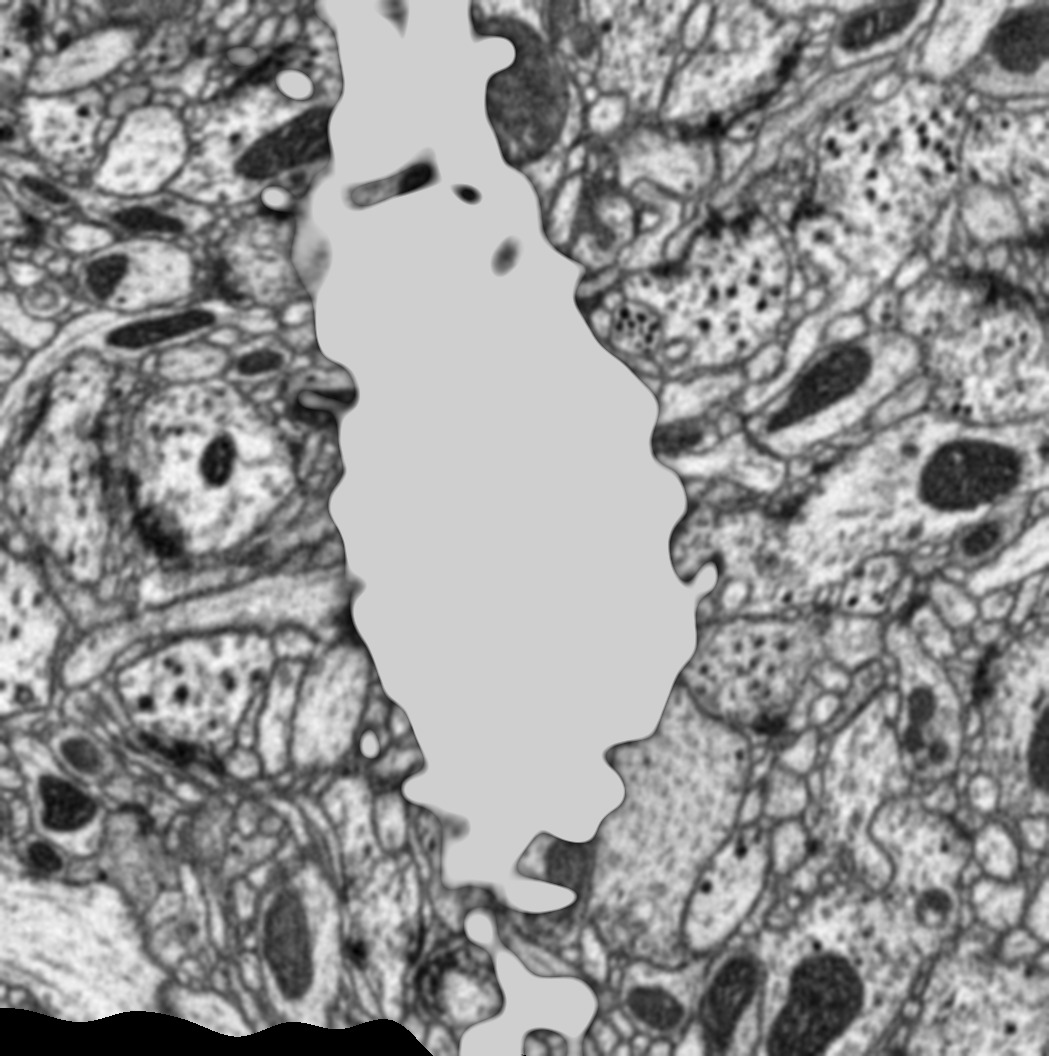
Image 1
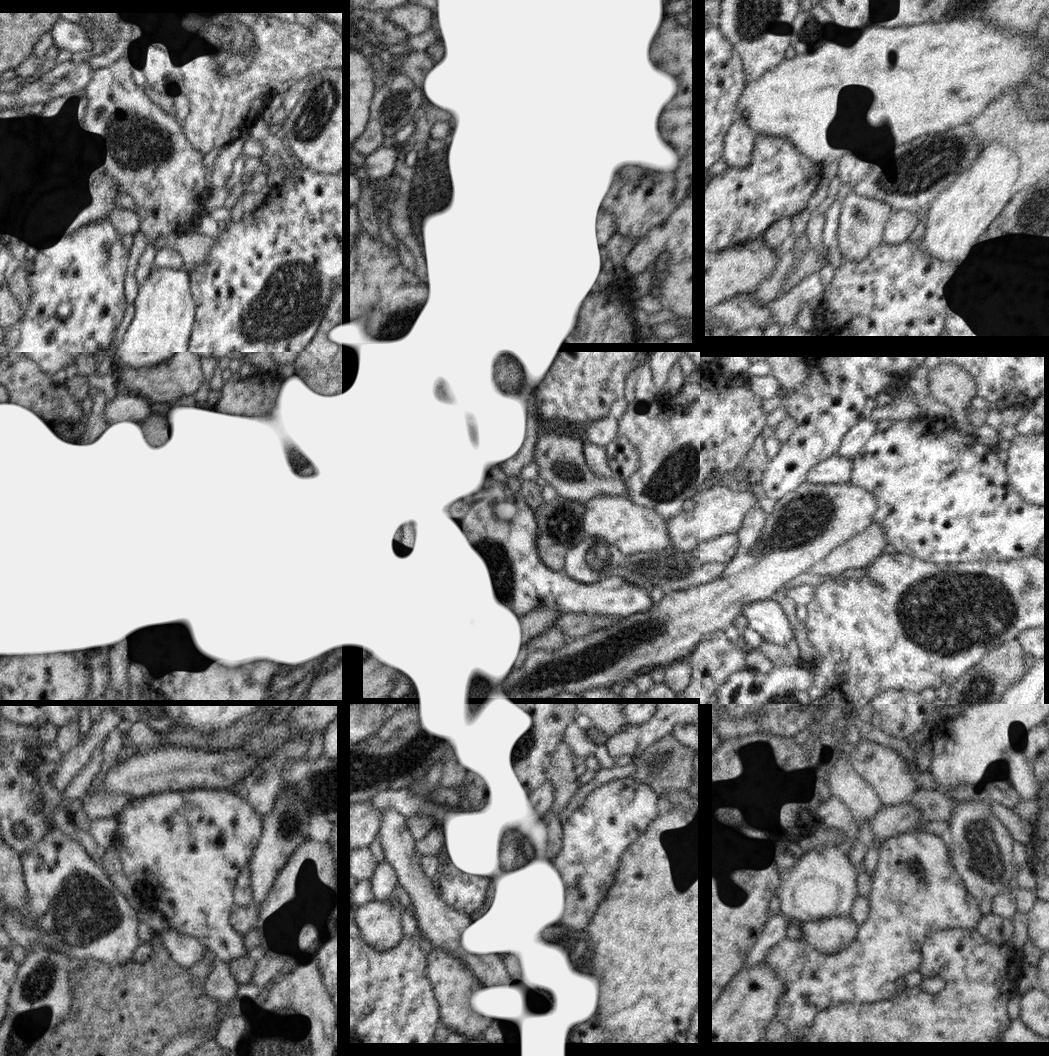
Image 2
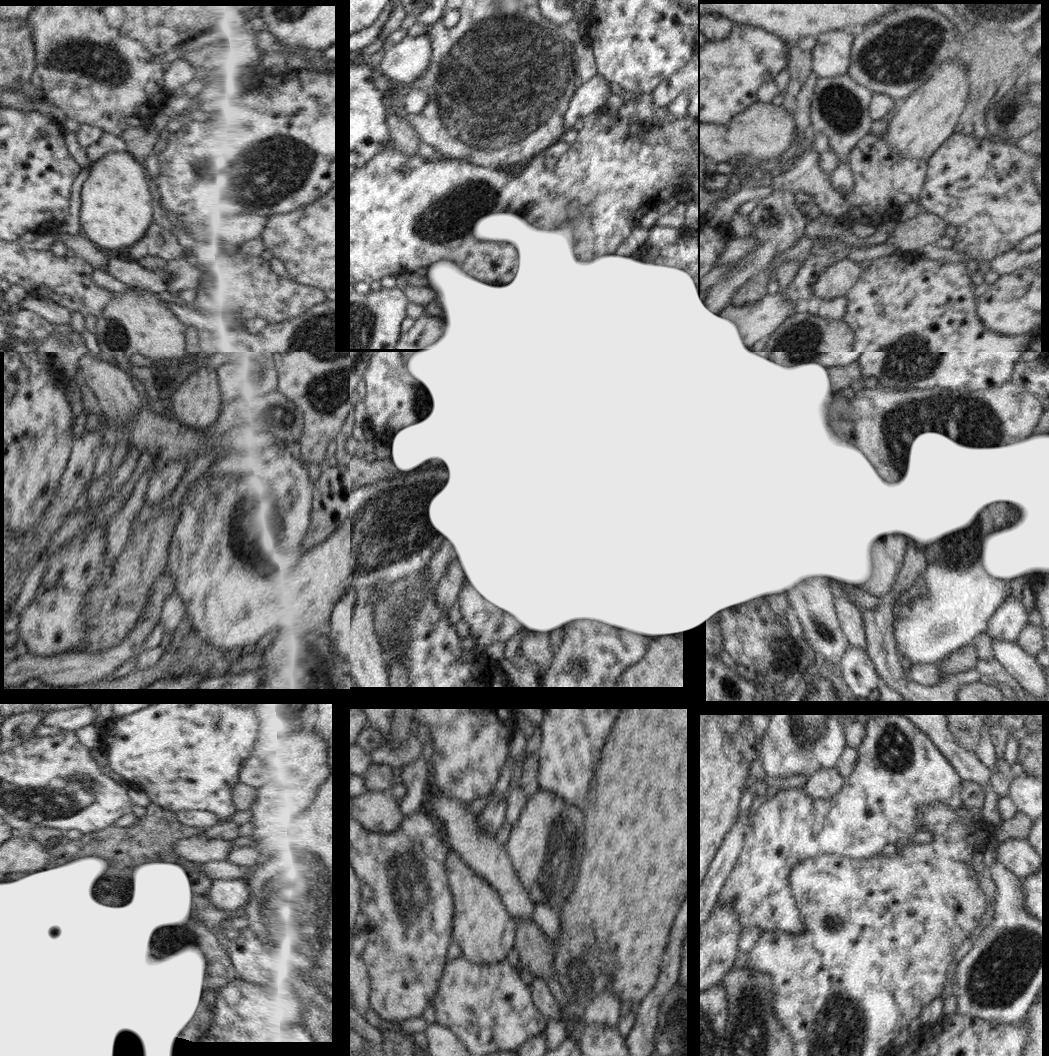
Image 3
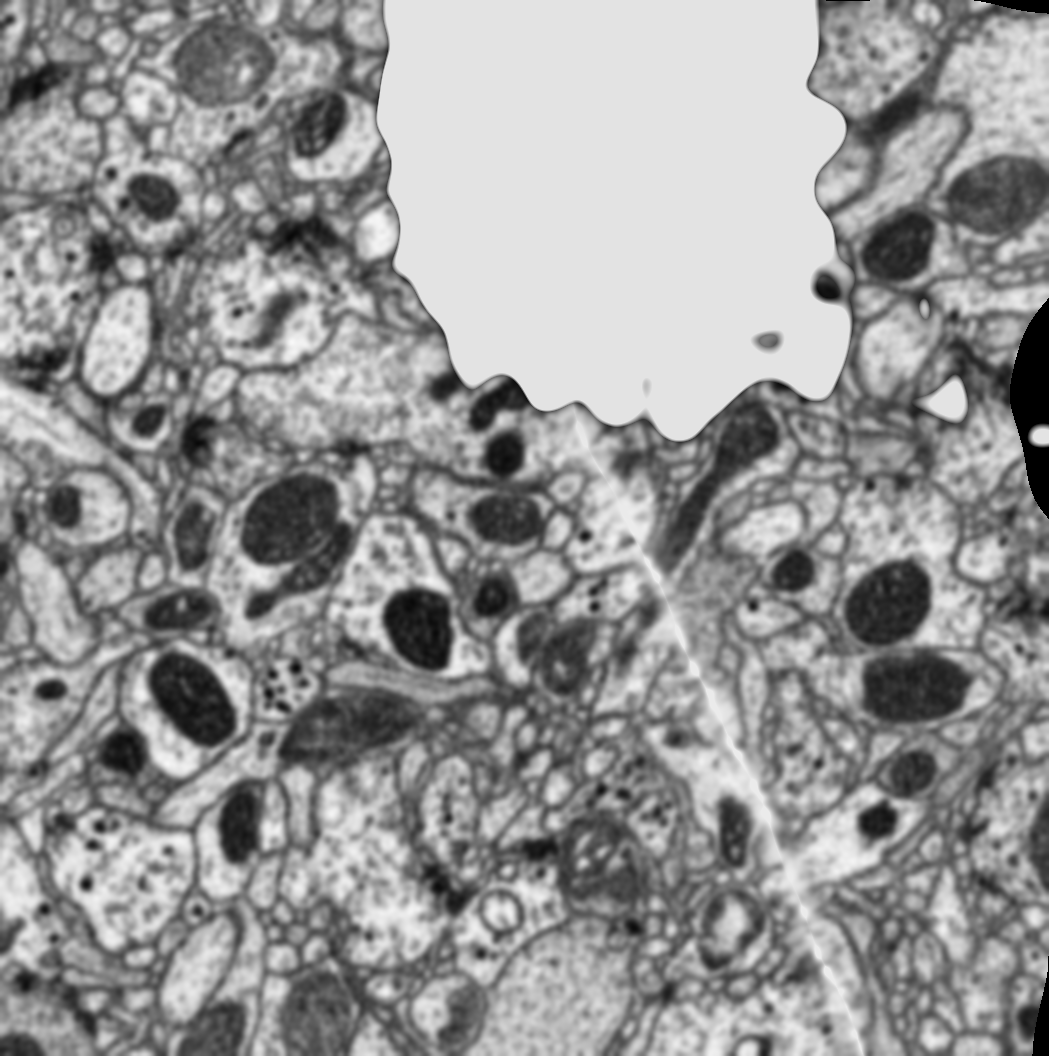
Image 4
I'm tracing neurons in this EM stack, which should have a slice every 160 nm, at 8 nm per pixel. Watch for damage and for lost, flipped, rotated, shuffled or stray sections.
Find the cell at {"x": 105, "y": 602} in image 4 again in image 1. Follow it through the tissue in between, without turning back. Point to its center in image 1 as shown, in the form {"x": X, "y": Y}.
{"x": 198, "y": 361}

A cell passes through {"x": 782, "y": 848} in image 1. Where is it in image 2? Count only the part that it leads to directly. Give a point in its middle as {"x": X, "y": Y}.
{"x": 830, "y": 936}

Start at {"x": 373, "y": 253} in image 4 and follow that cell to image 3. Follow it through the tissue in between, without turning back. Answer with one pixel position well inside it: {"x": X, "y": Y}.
{"x": 405, "y": 63}

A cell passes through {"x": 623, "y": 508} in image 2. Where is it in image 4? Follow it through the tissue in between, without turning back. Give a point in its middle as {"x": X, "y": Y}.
{"x": 542, "y": 577}

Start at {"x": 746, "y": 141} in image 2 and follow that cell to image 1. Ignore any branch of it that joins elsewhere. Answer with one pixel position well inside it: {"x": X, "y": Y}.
{"x": 697, "y": 23}

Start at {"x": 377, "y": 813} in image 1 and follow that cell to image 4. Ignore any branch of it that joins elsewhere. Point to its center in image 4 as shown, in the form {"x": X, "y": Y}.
{"x": 280, "y": 959}

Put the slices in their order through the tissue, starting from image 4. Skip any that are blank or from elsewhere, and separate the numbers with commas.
4, 3, 2, 1

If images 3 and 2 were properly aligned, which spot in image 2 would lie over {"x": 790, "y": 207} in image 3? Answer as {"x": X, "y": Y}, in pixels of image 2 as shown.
{"x": 787, "y": 370}

